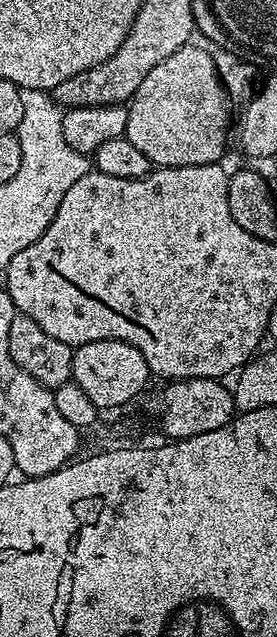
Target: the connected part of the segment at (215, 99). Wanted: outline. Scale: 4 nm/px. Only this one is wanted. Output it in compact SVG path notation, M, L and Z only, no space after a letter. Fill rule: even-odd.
M189 43L183 45L178 51L174 51L174 55L170 55L170 59L162 59L162 63L158 63L158 67L154 67L154 71L150 71L150 75L146 75L146 79L142 79L142 84L138 86L138 91L134 91L132 100L127 102L126 108L128 118L126 119L124 136L130 143L134 143L134 147L138 147L138 151L142 151L142 155L146 155L146 159L152 161L153 166L173 169L174 167L190 167L191 165L214 165L221 160L220 156L224 153L224 124L228 121L230 102L225 94L224 84L220 82L214 59L207 48L205 50L199 49L196 43Z

